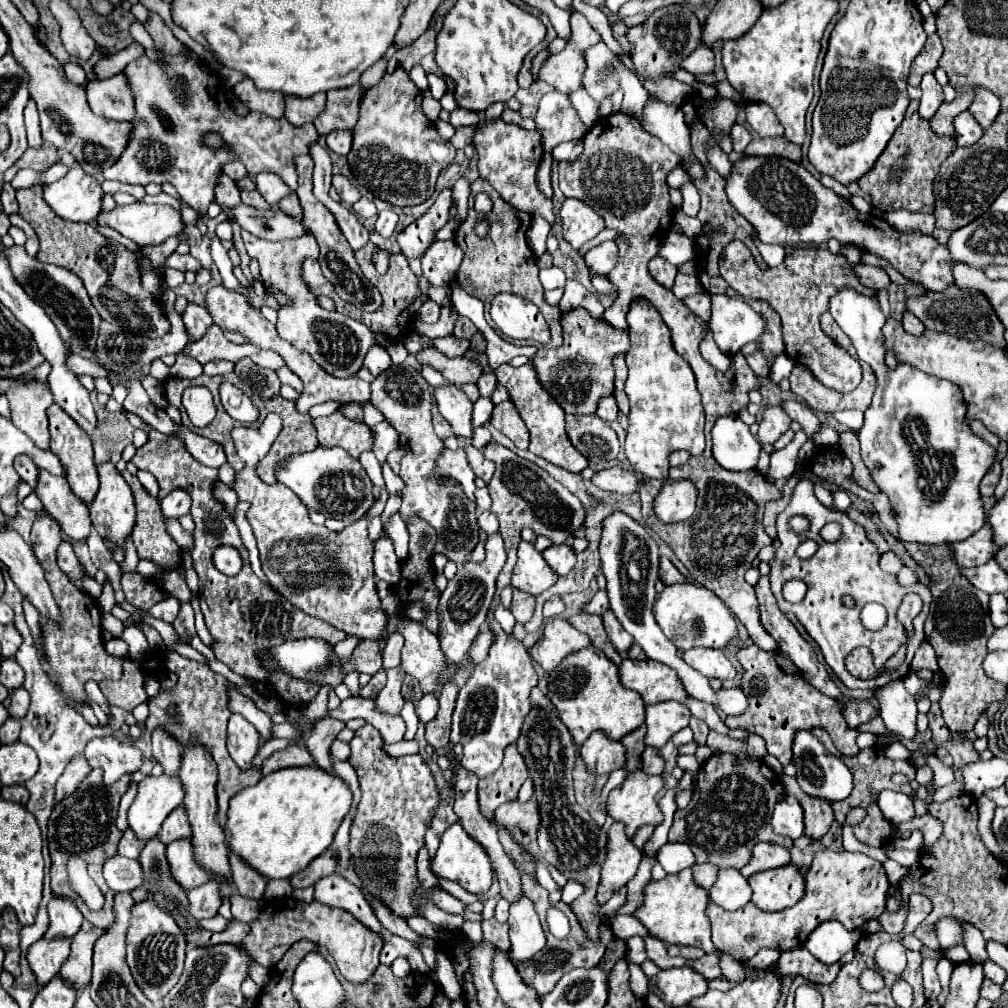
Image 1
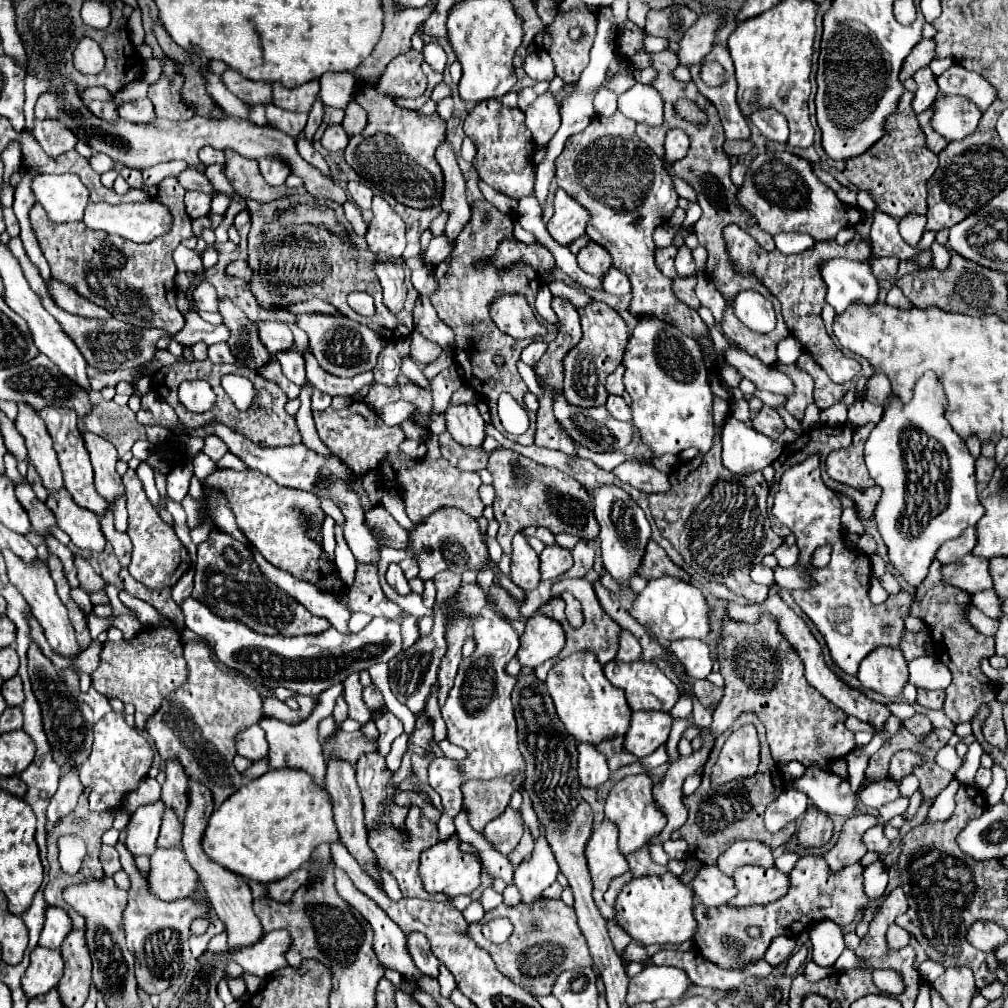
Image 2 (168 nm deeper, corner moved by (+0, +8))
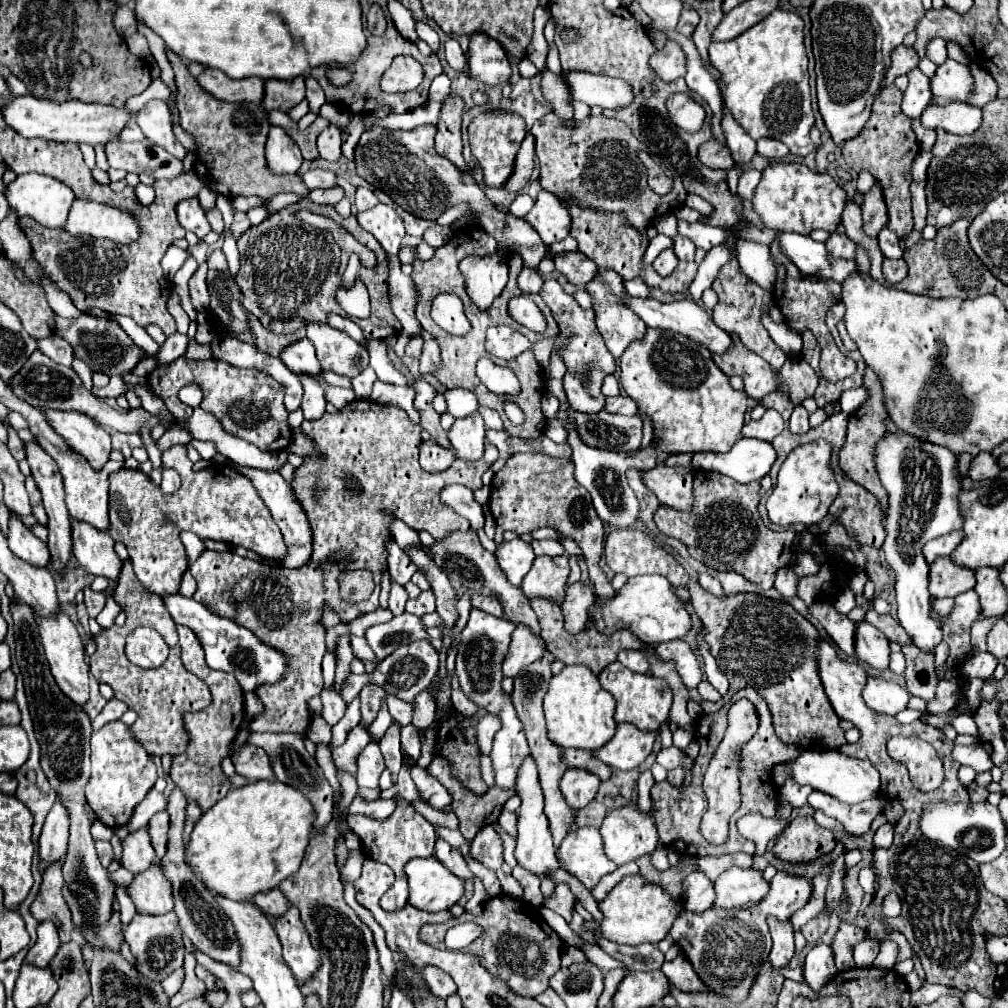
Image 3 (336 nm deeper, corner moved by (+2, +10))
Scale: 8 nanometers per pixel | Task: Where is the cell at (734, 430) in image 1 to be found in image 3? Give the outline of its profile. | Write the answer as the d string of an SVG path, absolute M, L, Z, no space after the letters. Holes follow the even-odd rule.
M740 438L726 453L699 452L692 456L692 466L702 470L718 470L740 484L766 476L776 460L776 450L770 442Z

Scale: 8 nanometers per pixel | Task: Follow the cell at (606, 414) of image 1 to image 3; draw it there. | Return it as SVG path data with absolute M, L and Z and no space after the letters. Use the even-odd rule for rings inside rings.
M614 396L614 398L606 398L606 412L610 414L622 414L622 416L634 416L638 412L636 402L630 396Z

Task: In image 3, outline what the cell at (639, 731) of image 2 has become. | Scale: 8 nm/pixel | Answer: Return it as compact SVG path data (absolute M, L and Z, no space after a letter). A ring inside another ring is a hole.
M622 722L616 728L614 738L596 750L596 758L612 766L614 770L630 770L640 766L652 752L656 732L636 730L636 726Z

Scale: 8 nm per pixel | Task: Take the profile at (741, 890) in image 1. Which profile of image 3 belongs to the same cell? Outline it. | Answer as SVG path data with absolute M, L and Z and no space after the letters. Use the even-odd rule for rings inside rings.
M692 872L690 876L686 876L682 890L684 890L684 908L686 910L704 912L710 906L714 906L714 900L716 900L714 882L710 878L706 878L704 874Z

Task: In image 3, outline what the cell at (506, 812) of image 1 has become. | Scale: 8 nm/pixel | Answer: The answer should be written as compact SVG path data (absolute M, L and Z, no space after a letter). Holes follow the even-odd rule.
M484 826L480 834L476 834L476 838L472 840L470 848L472 858L480 860L490 870L498 870L504 864L502 852L504 852L504 842L494 826Z

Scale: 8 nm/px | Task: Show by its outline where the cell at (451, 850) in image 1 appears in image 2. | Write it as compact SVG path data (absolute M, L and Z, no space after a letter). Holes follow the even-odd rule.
M454 834L446 842L438 842L436 846L422 852L418 874L428 894L444 894L448 900L454 900L462 894L470 896L480 886L480 860L472 854L458 850L458 836Z

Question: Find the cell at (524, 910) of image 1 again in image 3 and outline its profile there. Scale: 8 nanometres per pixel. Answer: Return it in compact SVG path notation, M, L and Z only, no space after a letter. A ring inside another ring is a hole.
M526 758L520 772L518 772L518 782L516 782L516 790L522 798L522 804L518 808L518 840L516 840L516 860L522 868L534 872L538 878L546 878L548 872L556 870L560 864L554 856L554 846L552 846L552 834L548 830L548 820L546 814L542 812L542 792L540 792L540 784L538 784L538 772L536 772L536 764L532 758Z

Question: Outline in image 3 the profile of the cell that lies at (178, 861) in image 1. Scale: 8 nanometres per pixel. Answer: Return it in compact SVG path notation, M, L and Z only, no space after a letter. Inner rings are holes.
M152 864L144 874L136 874L128 892L140 914L166 914L174 908L172 886L168 886L168 878L160 874L160 864Z

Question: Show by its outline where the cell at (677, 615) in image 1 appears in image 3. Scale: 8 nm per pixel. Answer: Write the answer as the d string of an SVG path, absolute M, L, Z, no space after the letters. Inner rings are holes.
M636 576L630 578L628 584L618 590L618 594L608 600L600 602L596 600L594 606L588 610L588 614L594 618L594 624L600 632L612 634L616 630L630 630L634 636L638 636L644 644L660 644L676 638L684 638L692 630L692 620L686 610L686 604L676 598L674 586L664 576Z

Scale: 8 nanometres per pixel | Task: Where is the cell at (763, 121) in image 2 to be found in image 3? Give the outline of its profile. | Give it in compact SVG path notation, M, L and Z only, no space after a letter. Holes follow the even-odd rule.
M760 138L756 144L758 144L758 152L766 158L782 158L788 154L788 148L774 138Z

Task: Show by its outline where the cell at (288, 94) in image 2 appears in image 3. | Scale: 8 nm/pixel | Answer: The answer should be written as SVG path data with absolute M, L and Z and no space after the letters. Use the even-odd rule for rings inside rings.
M304 76L294 78L294 80L288 80L288 82L266 80L262 106L266 110L282 110L282 112L288 112L292 106L300 104L306 98L304 80L306 80Z

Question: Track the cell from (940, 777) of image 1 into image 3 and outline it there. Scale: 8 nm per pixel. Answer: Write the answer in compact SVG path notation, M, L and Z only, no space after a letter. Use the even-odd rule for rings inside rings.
M976 744L976 746L954 746L952 748L952 758L956 762L964 764L964 766L974 768L976 772L984 772L984 770L990 770L994 766L982 744Z

